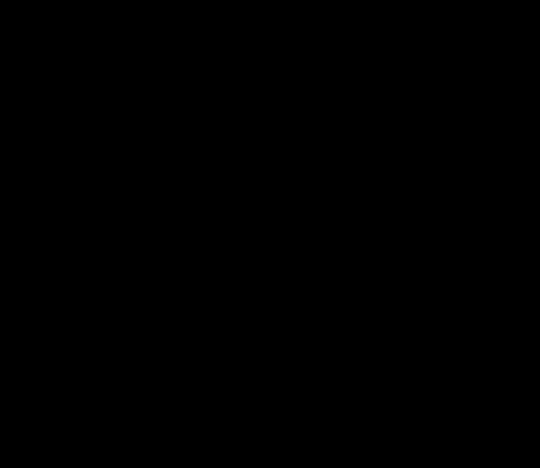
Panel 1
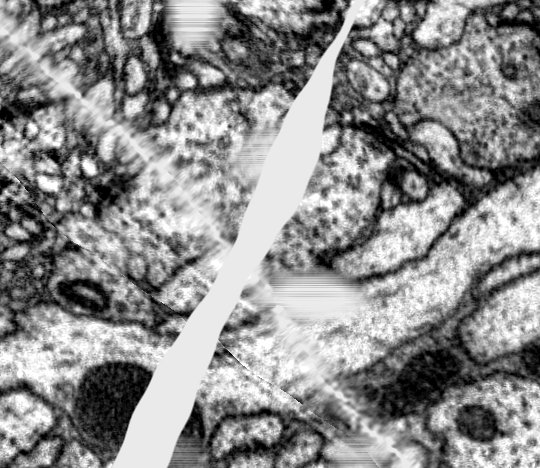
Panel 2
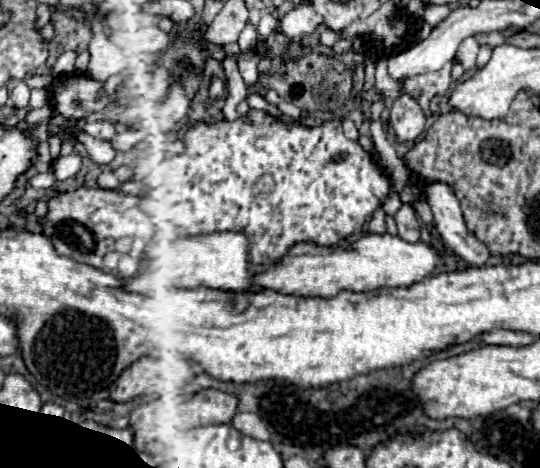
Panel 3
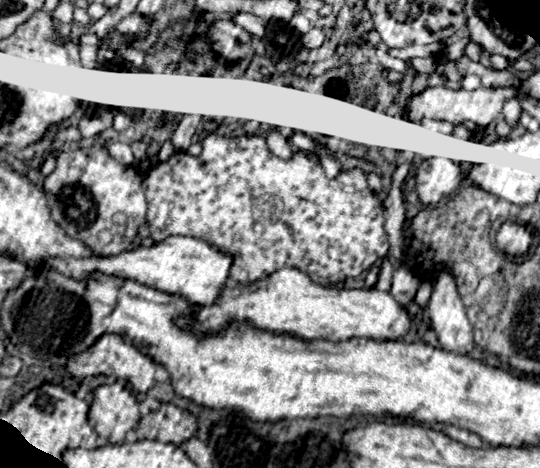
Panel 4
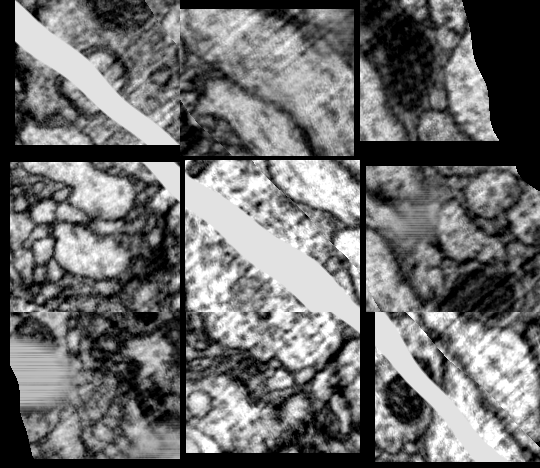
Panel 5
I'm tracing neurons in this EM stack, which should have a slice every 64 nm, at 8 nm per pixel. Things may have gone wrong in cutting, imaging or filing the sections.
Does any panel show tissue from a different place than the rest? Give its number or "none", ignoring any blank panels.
none

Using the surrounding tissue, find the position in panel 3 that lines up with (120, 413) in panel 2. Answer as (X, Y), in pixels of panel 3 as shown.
(73, 361)

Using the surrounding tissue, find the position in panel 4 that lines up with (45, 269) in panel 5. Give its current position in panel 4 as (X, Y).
(442, 72)

